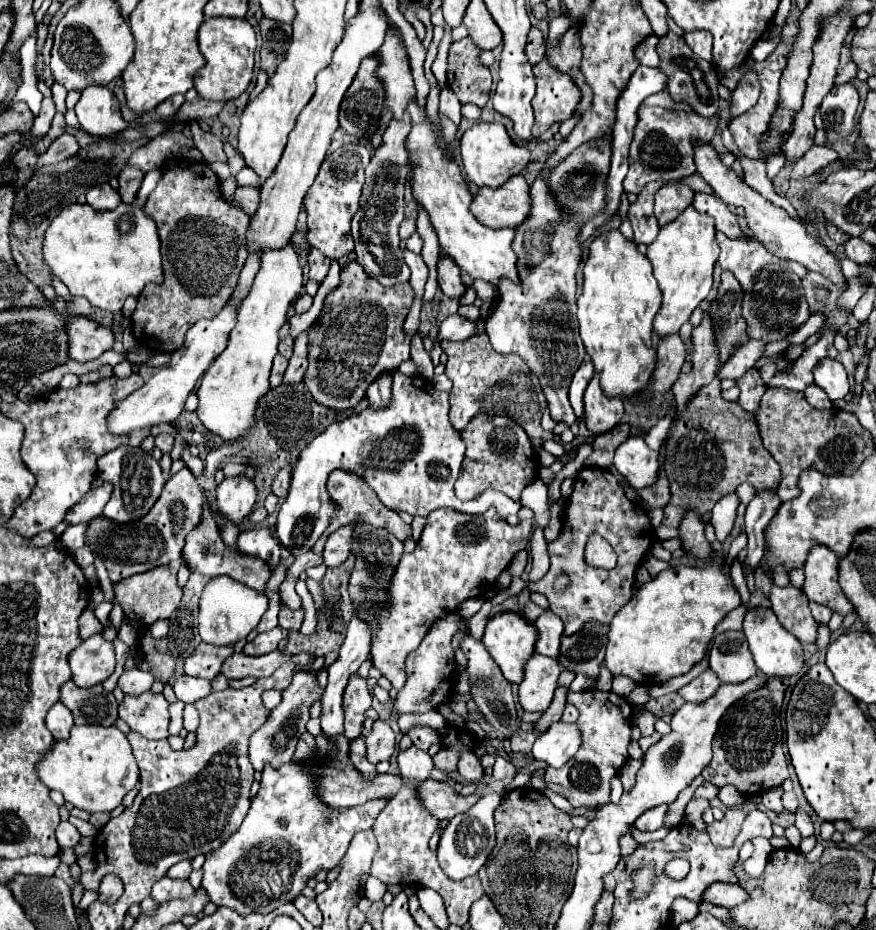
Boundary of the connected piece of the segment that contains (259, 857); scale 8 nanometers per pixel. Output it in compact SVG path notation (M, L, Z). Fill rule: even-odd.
M294 762L282 764L278 770L272 766L266 766L262 770L260 790L256 794L256 800L252 798L250 812L244 818L242 826L218 850L206 856L202 888L208 892L210 900L216 906L228 906L240 914L268 914L280 904L292 902L306 886L308 878L314 878L320 870L332 870L340 864L342 852L348 850L348 844L356 832L370 830L374 826L374 818L378 818L378 812L382 812L388 800L372 800L362 806L344 810L328 808L316 798L316 778L312 772L312 766L298 766Z

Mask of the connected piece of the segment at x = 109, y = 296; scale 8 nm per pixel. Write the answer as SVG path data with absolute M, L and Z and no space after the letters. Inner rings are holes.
M120 202L114 210L94 210L88 204L66 206L48 226L44 234L44 258L50 270L66 284L72 296L84 296L92 306L108 312L120 312L126 298L138 298L148 282L160 284L162 258L160 258L160 238L154 220L144 212L142 206Z

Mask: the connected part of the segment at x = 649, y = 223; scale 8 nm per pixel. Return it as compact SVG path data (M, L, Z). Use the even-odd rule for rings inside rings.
M650 182L642 188L642 192L638 194L638 200L634 204L630 204L628 208L628 220L634 228L634 242L636 244L650 244L660 226L654 218L654 212L652 212L652 204L654 204L654 194L658 188L662 188L664 182Z

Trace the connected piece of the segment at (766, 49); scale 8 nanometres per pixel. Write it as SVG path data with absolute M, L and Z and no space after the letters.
M774 38L756 42L750 50L750 56L758 62L764 61L775 50L780 40L781 38Z

